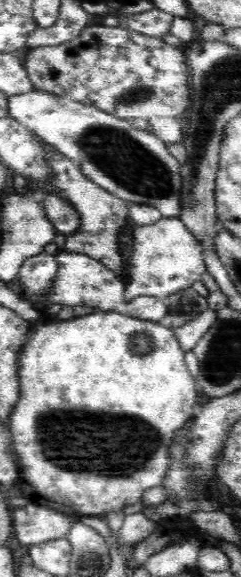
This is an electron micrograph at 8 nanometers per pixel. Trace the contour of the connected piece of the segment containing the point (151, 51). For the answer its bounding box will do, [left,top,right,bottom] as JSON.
[25,24,191,119]

